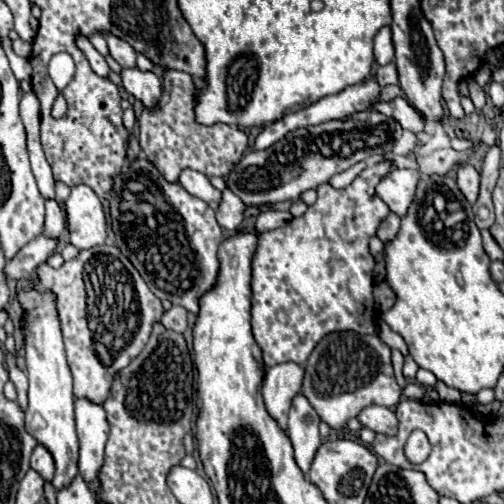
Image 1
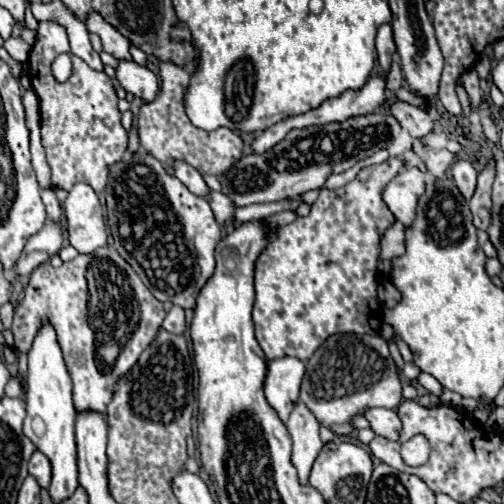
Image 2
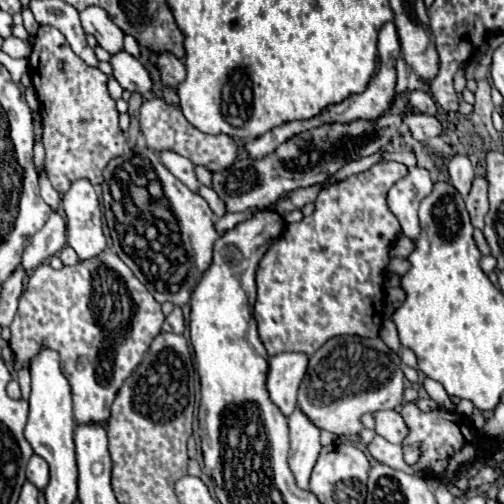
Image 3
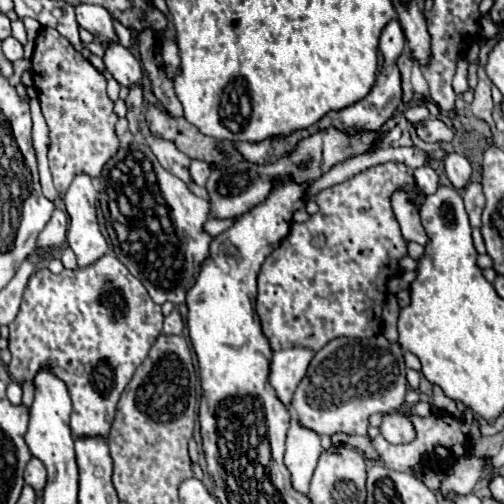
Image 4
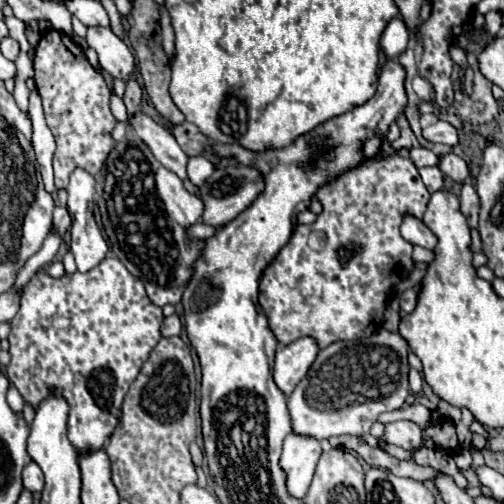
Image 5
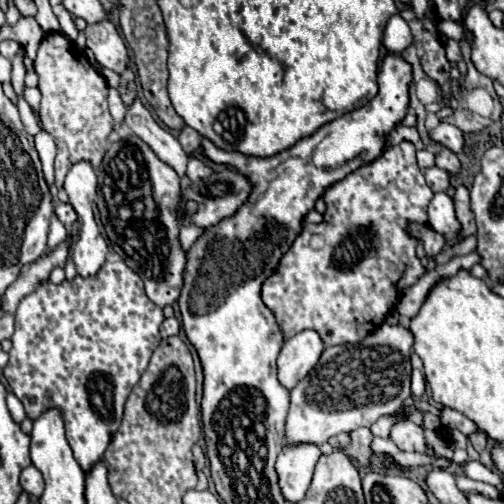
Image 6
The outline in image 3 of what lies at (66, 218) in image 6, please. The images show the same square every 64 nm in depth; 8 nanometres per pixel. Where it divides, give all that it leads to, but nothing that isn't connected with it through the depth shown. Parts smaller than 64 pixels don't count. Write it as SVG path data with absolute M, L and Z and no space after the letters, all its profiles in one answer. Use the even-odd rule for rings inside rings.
M52 212L48 222L36 236L32 238L32 246L26 248L22 256L22 268L26 272L32 272L36 266L40 266L50 256L58 254L66 246L66 222L60 212Z

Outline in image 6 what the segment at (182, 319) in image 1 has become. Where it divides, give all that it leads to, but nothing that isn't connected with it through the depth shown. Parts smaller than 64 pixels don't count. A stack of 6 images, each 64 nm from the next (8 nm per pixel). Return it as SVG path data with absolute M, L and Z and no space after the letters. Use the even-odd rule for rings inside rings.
M166 318L166 320L162 322L162 326L160 326L162 338L174 336L174 334L178 334L178 330L180 330L180 326L178 326L178 320L176 320L176 318Z

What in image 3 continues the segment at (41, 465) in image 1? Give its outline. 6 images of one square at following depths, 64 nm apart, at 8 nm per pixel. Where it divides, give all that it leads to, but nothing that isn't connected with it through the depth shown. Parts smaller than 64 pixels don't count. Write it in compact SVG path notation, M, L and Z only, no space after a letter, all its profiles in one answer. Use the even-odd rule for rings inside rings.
M32 456L26 468L26 478L36 486L36 488L46 488L48 484L48 464L40 456Z

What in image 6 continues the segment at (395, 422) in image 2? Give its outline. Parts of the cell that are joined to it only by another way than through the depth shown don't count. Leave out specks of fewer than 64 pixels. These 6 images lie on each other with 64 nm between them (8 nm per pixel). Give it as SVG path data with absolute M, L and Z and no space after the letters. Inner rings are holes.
M398 422L392 426L392 432L390 432L390 438L392 442L400 448L400 450L406 450L406 452L420 452L420 454L428 454L428 456L434 456L434 450L432 446L426 442L426 436L424 436L424 428L414 424L414 422Z

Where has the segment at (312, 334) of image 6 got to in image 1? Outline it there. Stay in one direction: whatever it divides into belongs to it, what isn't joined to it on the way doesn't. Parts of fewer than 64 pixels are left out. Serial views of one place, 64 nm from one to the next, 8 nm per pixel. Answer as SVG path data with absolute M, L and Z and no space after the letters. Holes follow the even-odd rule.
M282 362L276 366L268 366L264 374L262 394L264 404L272 418L286 430L288 410L292 406L294 396L300 392L304 368L296 362Z

